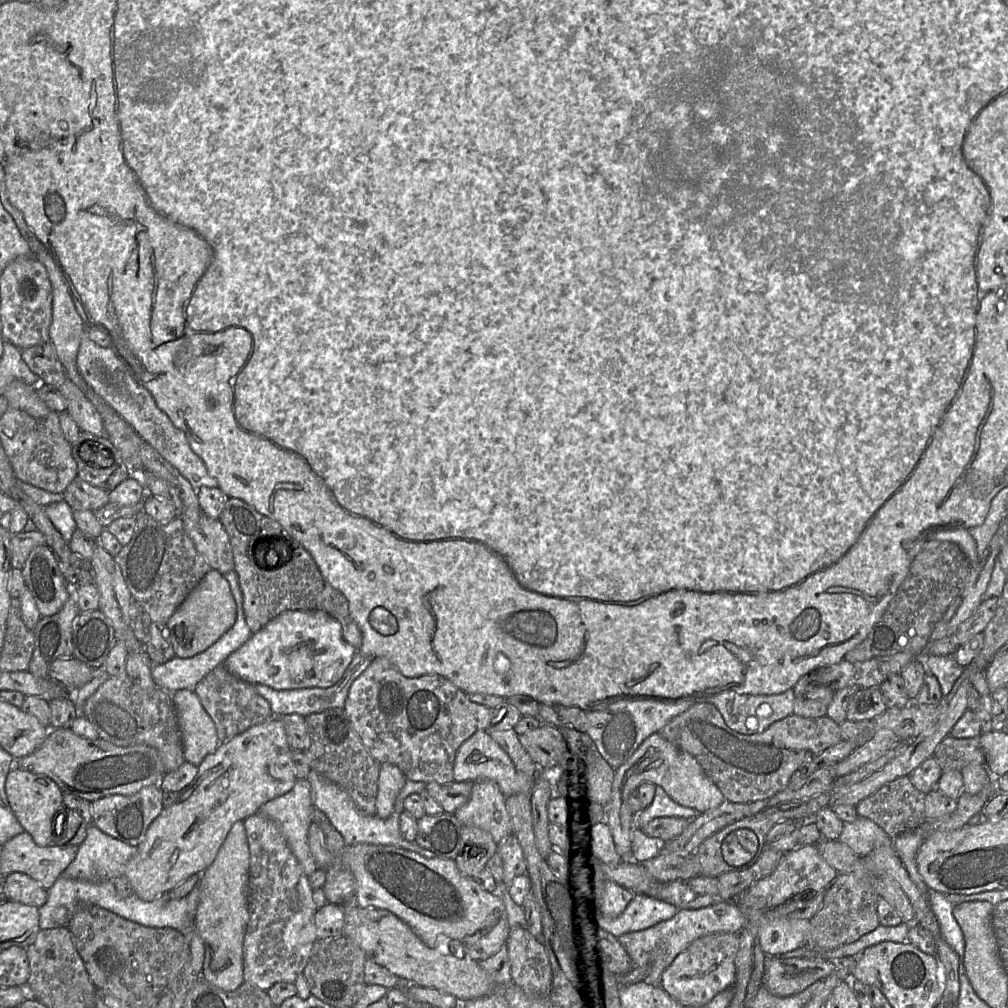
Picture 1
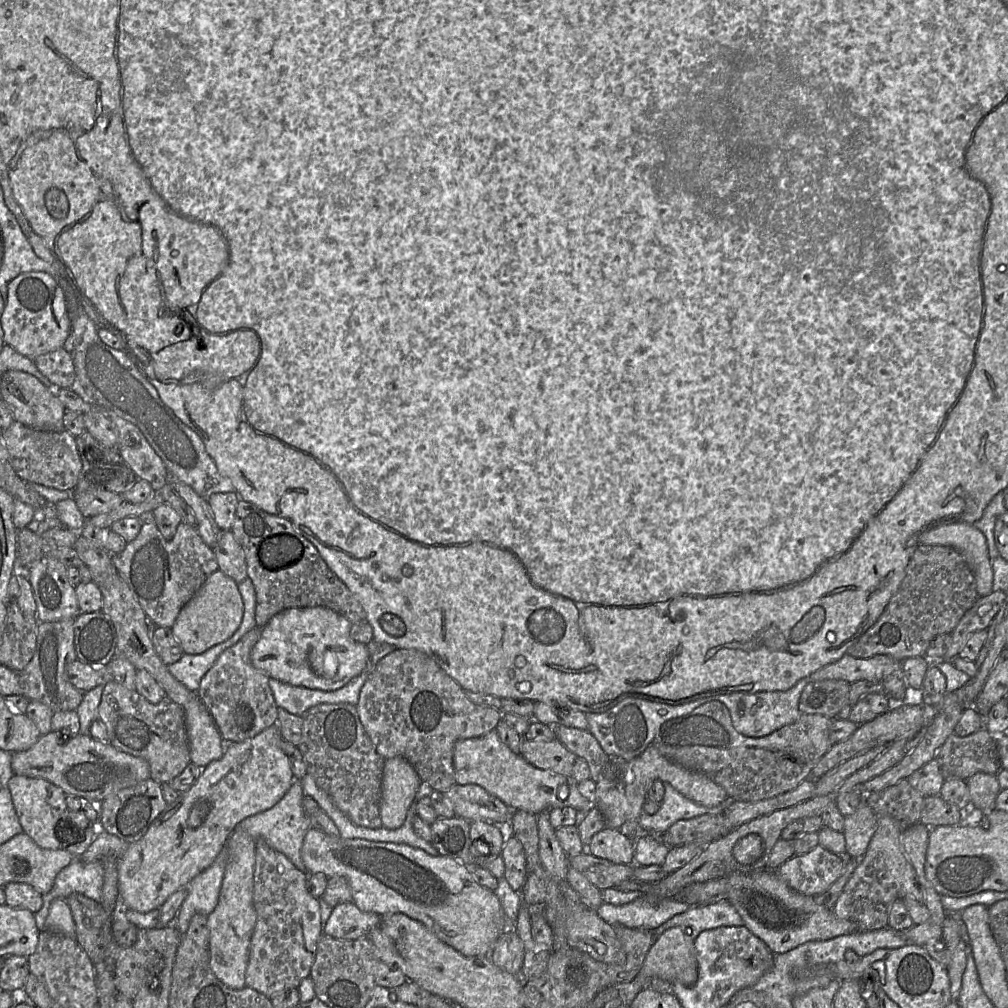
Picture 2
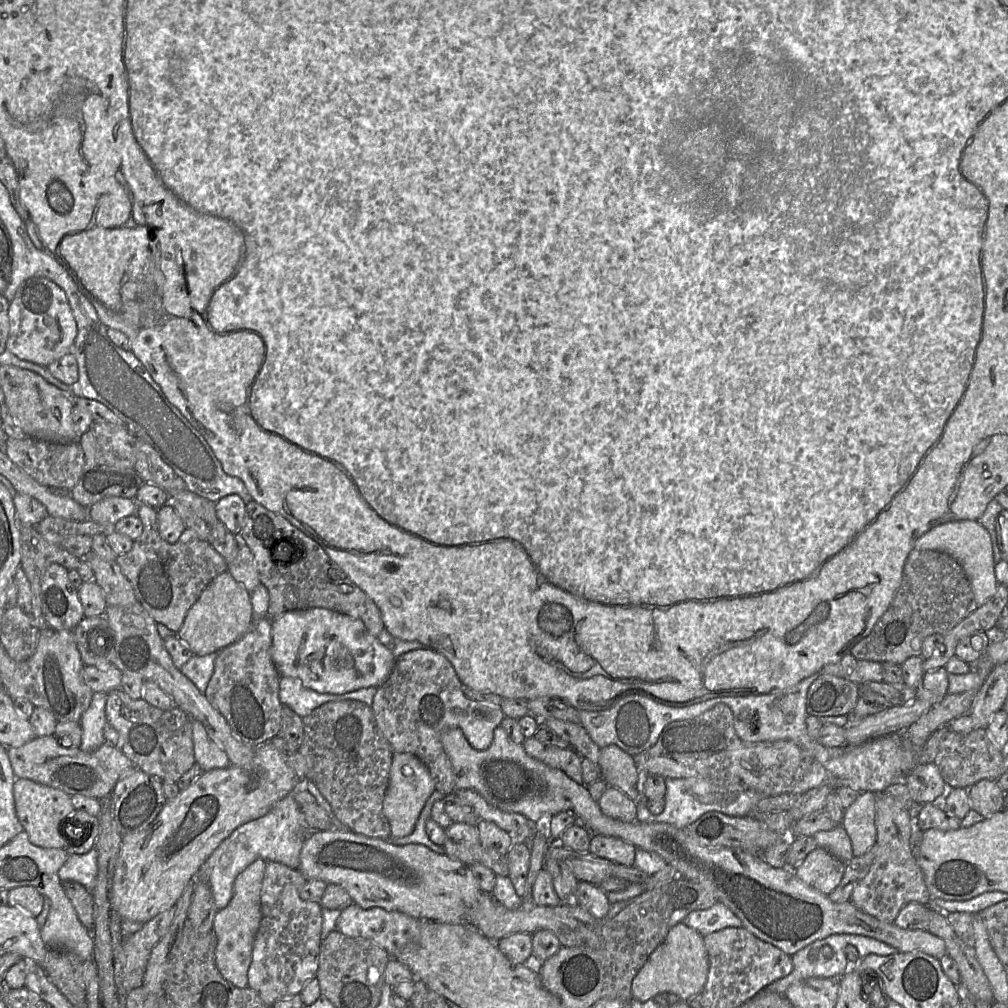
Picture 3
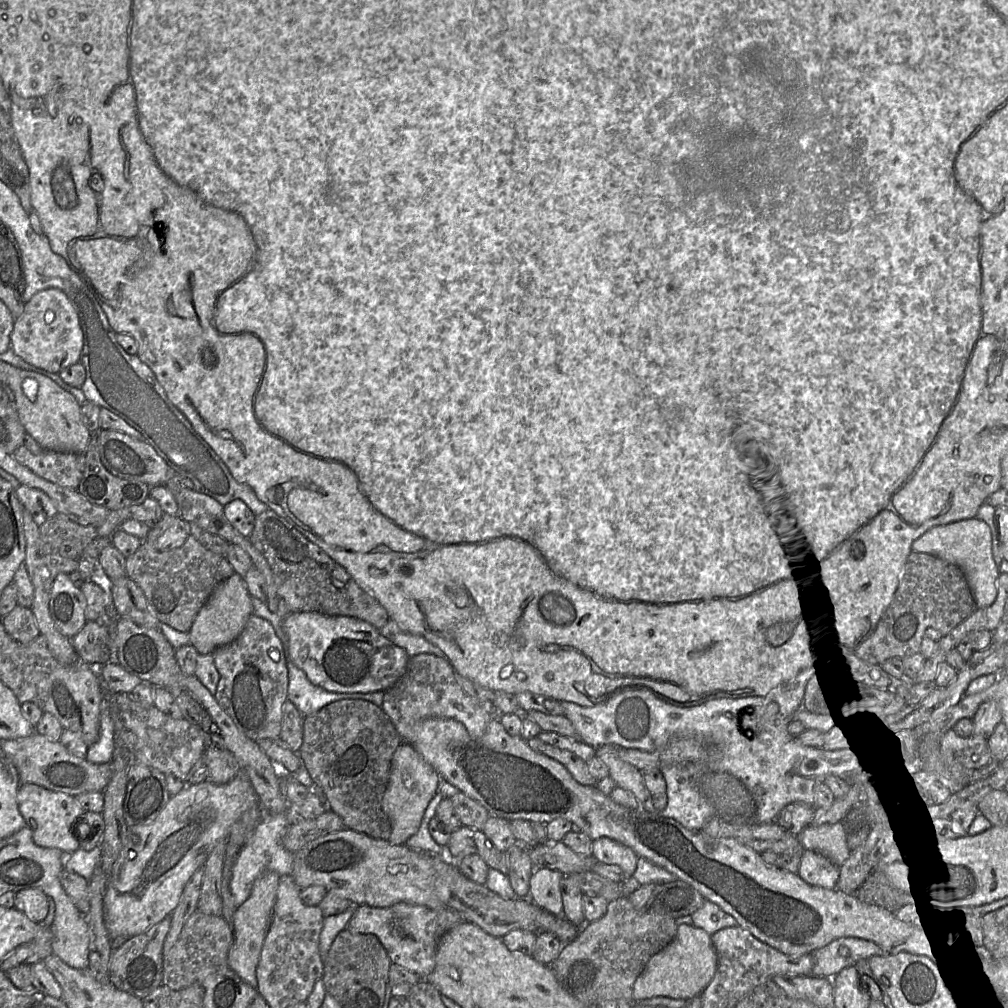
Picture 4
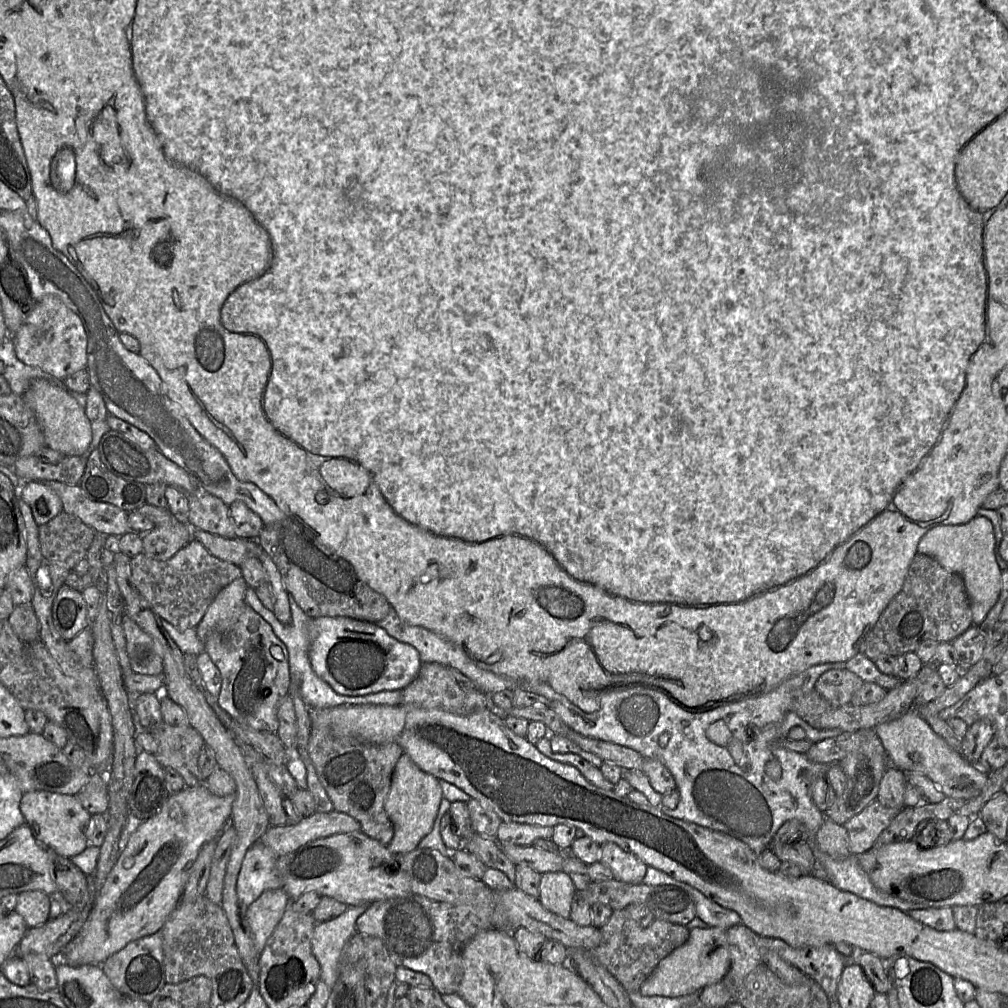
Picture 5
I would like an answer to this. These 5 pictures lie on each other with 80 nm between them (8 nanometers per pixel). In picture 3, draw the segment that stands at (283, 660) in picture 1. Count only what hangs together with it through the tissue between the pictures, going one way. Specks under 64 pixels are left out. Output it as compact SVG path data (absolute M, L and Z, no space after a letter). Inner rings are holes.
M310 608L306 610L287 611L279 615L277 618L275 618L272 621L271 625L272 625L271 656L280 675L299 678L305 687L320 693L343 694L366 687L379 687L389 678L397 659L393 654L393 652L379 641L378 637L372 636L368 633L367 628L362 620L329 609Z

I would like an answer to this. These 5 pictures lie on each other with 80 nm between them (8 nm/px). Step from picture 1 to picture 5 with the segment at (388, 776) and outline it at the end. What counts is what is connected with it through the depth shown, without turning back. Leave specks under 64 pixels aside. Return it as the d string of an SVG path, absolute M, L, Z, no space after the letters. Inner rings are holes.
M403 753L398 759L391 779L384 810L393 823L394 834L387 848L394 854L401 854L417 848L420 840L433 828L439 805L443 798L439 779L421 770Z

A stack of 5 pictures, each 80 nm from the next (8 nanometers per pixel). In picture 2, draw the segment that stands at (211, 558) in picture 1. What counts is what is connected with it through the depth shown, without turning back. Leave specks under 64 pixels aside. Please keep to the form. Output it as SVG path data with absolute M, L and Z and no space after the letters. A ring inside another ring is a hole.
M232 531L220 532L220 538L213 551L216 555L220 571L237 583L248 578L244 550L235 539Z

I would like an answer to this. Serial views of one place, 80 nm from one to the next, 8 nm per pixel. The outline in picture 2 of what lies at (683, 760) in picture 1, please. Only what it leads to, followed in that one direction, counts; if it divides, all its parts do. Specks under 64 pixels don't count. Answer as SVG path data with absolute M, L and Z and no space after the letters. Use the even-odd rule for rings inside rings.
M654 744L649 745L640 755L628 762L634 774L631 783L623 785L623 791L630 805L629 818L621 826L620 832L627 837L635 839L640 833L638 828L638 818L642 812L643 801L646 798L646 789L650 782L661 780L670 784L686 798L706 807L714 807L722 803L727 794L725 790L709 779L705 774L681 767L661 755Z

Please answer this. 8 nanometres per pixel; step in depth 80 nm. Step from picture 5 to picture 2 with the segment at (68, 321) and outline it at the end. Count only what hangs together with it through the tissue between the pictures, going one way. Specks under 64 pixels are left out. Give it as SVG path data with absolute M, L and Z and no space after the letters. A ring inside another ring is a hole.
M34 271L22 273L11 280L1 325L4 343L29 359L64 348L71 333L71 320L64 291L56 279L46 272Z

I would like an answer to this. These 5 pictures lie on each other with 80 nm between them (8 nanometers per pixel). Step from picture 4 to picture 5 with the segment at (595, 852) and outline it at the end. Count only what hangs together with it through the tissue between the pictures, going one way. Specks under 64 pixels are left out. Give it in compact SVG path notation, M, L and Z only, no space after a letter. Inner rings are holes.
M614 843L600 846L600 860L613 873L614 879L627 884L641 884L647 865Z

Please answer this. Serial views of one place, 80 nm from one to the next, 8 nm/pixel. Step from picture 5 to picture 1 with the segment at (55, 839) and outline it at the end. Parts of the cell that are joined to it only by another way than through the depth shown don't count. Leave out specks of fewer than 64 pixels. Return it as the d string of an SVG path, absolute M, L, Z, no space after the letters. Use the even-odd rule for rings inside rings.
M14 766L13 769L9 772L7 779L6 779L6 784L5 784L5 790L6 790L6 795L7 799L9 801L10 807L16 816L17 820L19 823L22 825L24 828L24 832L27 832L31 835L33 840L35 841L36 844L39 846L54 846L57 845L56 842L54 841L54 836L53 836L53 829L57 823L57 821L62 818L62 823L63 820L66 819L64 815L67 816L67 811L63 810L63 792L59 788L59 786L50 778L41 775L41 774L36 774L28 770L24 770L18 766Z

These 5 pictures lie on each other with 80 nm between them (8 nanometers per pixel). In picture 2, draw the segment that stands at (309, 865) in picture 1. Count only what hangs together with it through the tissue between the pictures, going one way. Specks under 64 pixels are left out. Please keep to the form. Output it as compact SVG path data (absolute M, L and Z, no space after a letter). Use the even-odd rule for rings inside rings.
M294 780L285 796L273 807L241 821L238 826L254 840L264 840L270 847L283 853L299 870L308 873L302 861L301 849L310 828L309 816L303 808L304 792L301 780Z

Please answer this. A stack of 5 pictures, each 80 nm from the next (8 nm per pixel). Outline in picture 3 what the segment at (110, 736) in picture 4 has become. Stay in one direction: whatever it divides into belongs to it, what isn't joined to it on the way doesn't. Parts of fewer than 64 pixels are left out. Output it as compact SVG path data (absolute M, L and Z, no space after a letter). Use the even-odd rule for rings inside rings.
M94 693L90 706L81 717L82 743L80 749L86 753L94 752L106 743L104 738L104 728L108 724L105 710L106 700L106 693Z

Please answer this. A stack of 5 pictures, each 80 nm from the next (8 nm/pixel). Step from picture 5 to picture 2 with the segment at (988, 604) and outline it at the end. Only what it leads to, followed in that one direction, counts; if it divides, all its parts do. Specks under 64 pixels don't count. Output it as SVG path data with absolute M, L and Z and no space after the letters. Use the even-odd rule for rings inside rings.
M940 522L919 536L919 545L944 545L955 548L974 574L979 597L993 592L993 569L983 533L966 522Z

